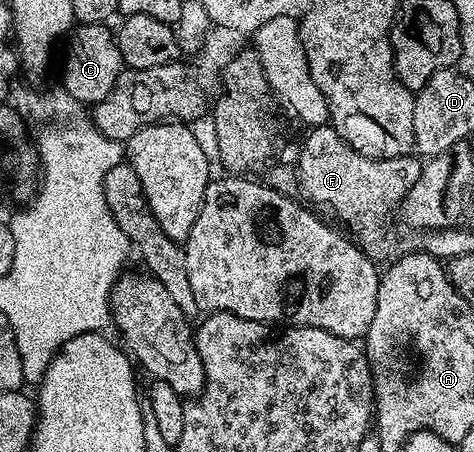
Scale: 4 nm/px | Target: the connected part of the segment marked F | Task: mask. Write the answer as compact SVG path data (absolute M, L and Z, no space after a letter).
M331 125L314 127L307 133L309 135L300 147L298 166L298 187L302 195L304 191L303 198L309 204L317 203L312 204L317 208L329 207L348 226L347 234L365 252L372 253L384 239L384 222L391 215L393 218L394 208L408 192L410 185L418 181L421 160L412 155L389 159L371 159L360 155Z

